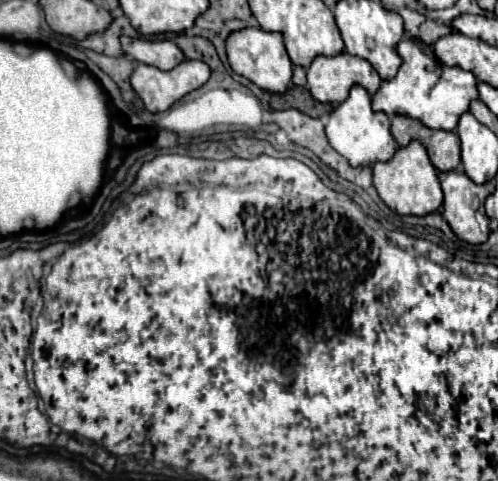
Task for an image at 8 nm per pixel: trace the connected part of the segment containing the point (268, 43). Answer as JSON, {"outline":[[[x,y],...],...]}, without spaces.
{"outline":[[[244,28],[228,36],[226,50],[228,50],[230,68],[236,74],[248,78],[258,88],[272,94],[284,94],[288,90],[290,80],[292,80],[292,68],[290,68],[290,58],[286,54],[286,48],[284,48],[282,34],[266,32],[260,28]]]}

